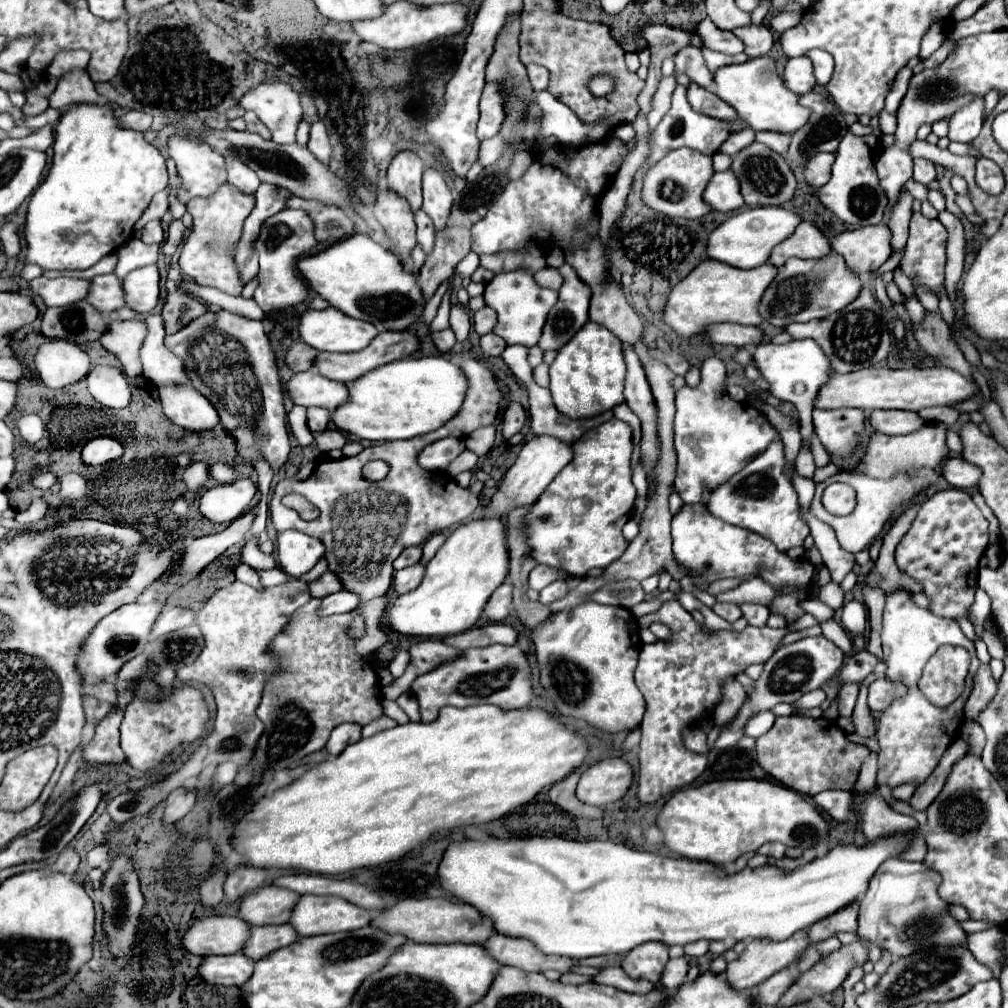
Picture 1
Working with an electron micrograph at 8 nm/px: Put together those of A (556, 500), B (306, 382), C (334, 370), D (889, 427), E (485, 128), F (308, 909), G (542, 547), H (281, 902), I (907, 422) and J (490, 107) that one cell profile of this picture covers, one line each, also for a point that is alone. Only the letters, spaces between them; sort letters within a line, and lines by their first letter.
A G
B
C
D I
E J
F
H

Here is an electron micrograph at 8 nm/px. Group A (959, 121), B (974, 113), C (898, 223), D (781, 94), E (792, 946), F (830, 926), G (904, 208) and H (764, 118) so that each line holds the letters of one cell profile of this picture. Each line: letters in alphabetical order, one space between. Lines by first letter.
A B
C G
D H
E
F

